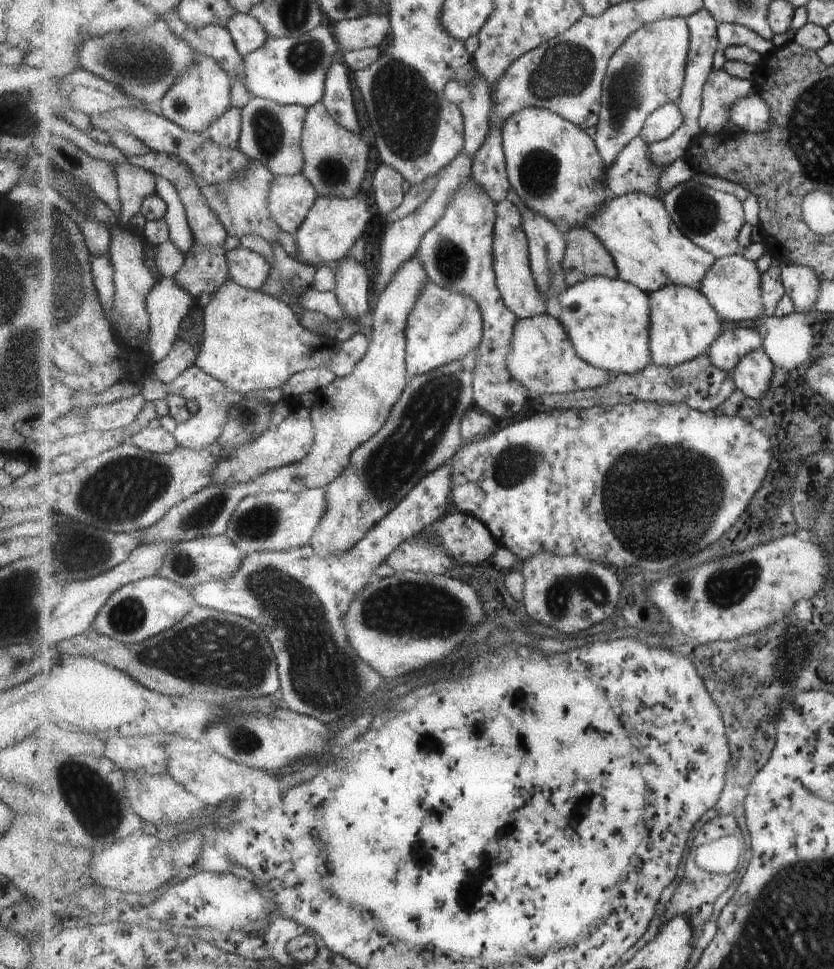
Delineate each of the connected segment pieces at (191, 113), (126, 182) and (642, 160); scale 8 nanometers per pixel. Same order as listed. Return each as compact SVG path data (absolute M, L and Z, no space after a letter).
M196 52L198 58L194 65L168 90L159 104L158 112L171 122L192 133L203 133L217 122L231 107L231 86L233 78L219 66L215 59Z
M129 162L114 164L114 171L119 181L118 191L122 200L120 220L123 225L127 225L135 214L142 212L144 200L156 194L156 176Z
M634 138L608 168L606 193L614 198L642 192L661 199L664 193L659 188L659 178L663 172L665 167L654 161L650 146L643 139Z

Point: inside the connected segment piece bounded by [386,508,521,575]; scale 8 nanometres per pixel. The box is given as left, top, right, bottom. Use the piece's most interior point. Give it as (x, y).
(458, 537)

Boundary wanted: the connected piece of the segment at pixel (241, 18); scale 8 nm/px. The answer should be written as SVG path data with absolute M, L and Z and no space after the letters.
M236 12L234 18L228 22L226 29L231 33L237 50L244 57L259 50L269 37L265 27L251 14Z

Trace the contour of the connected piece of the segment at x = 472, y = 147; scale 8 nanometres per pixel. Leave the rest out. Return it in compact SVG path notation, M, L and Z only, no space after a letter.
M479 74L472 83L455 79L446 86L446 96L462 110L465 122L465 154L475 157L490 133L493 112L490 84Z

